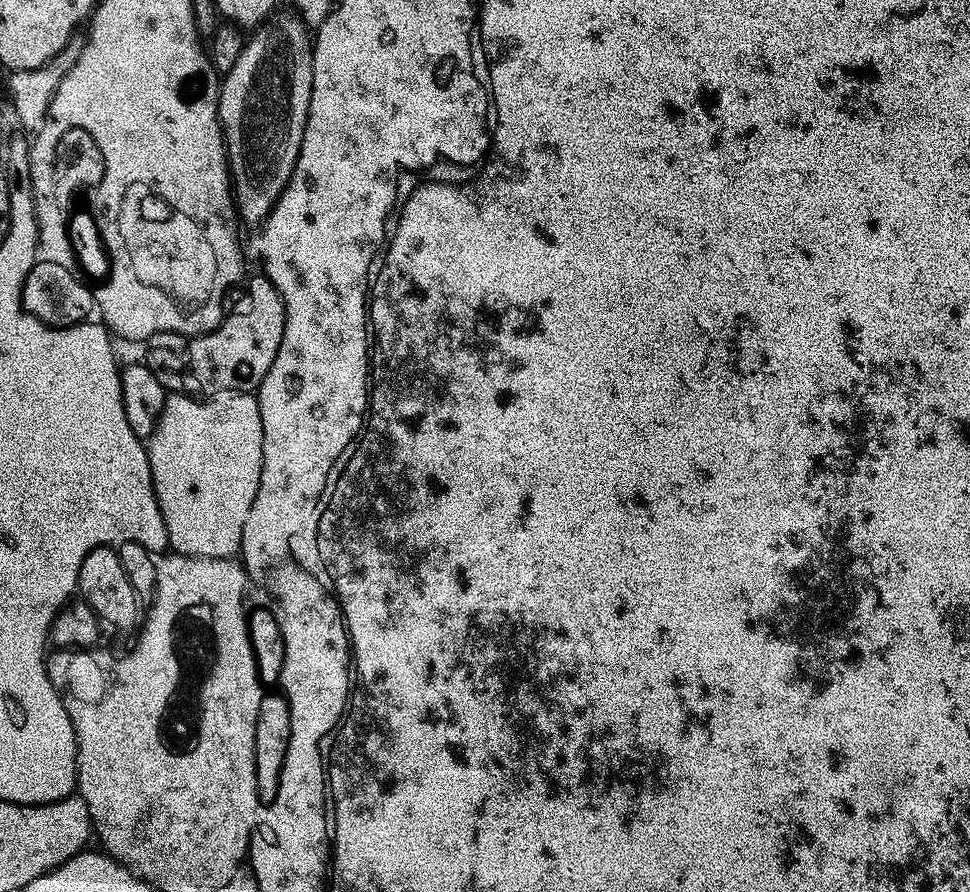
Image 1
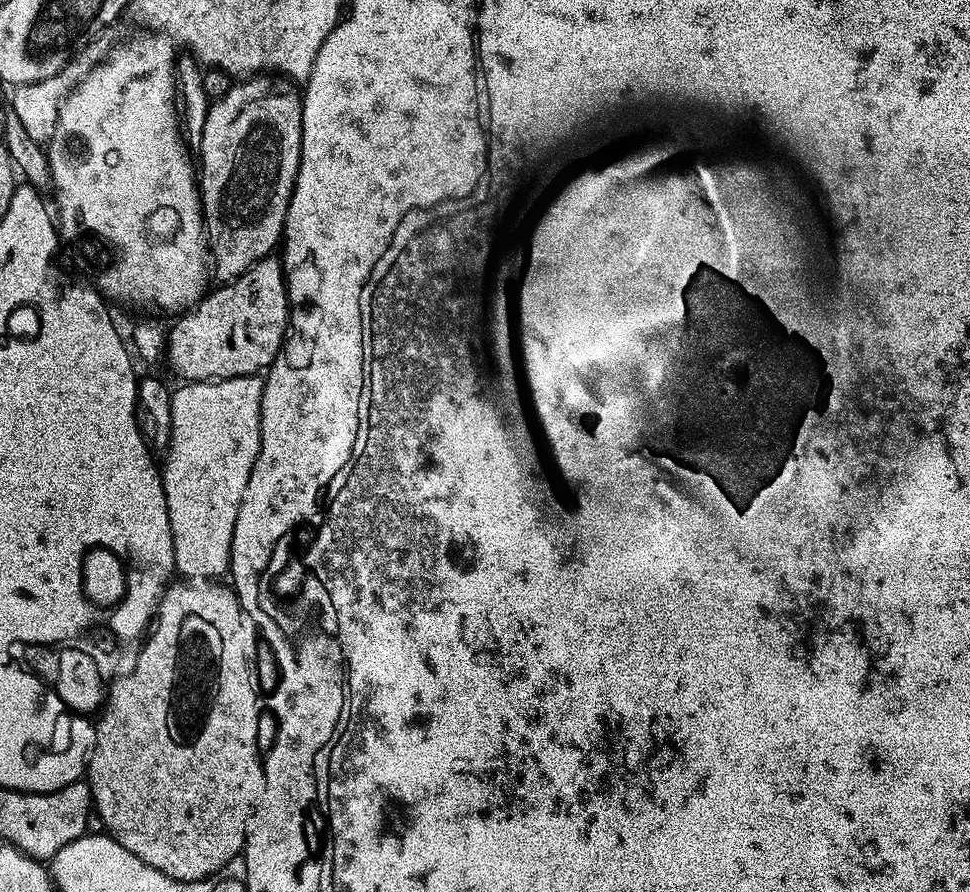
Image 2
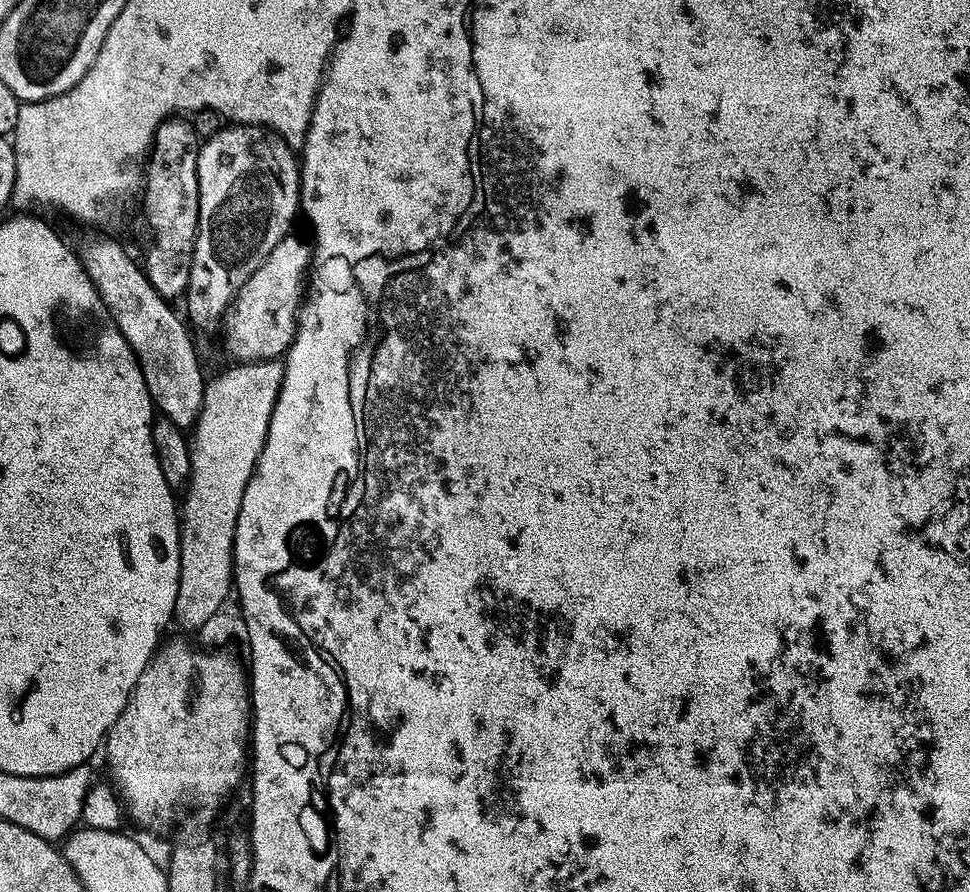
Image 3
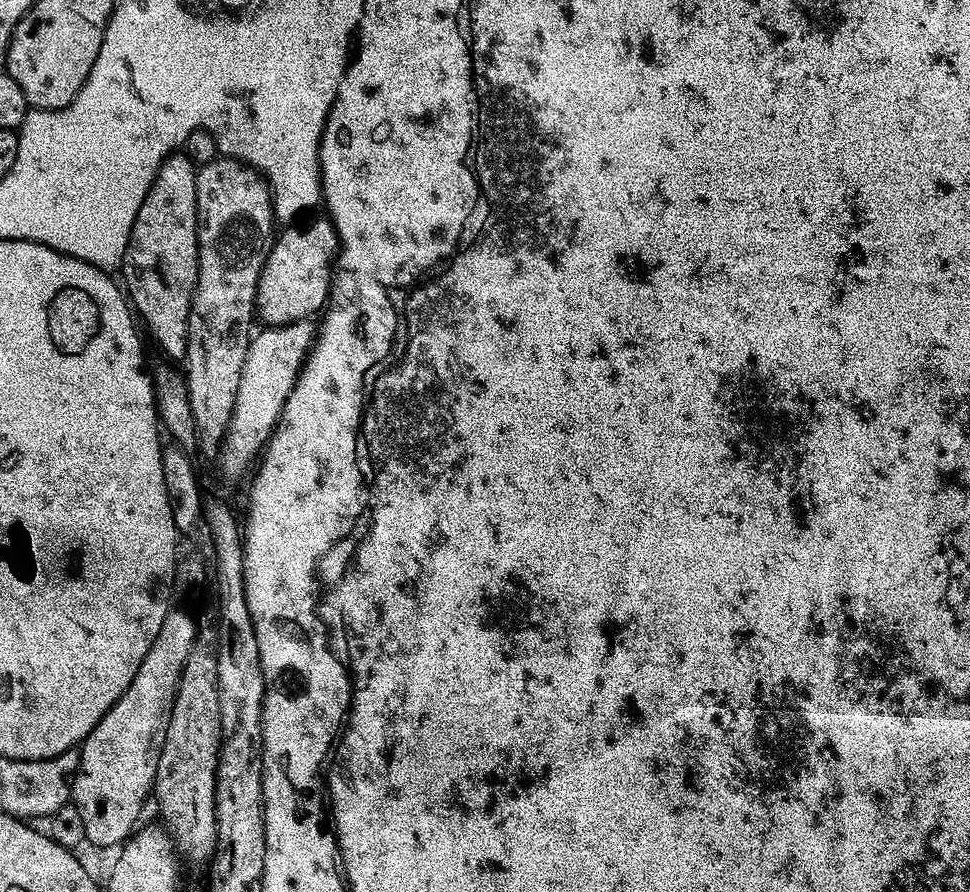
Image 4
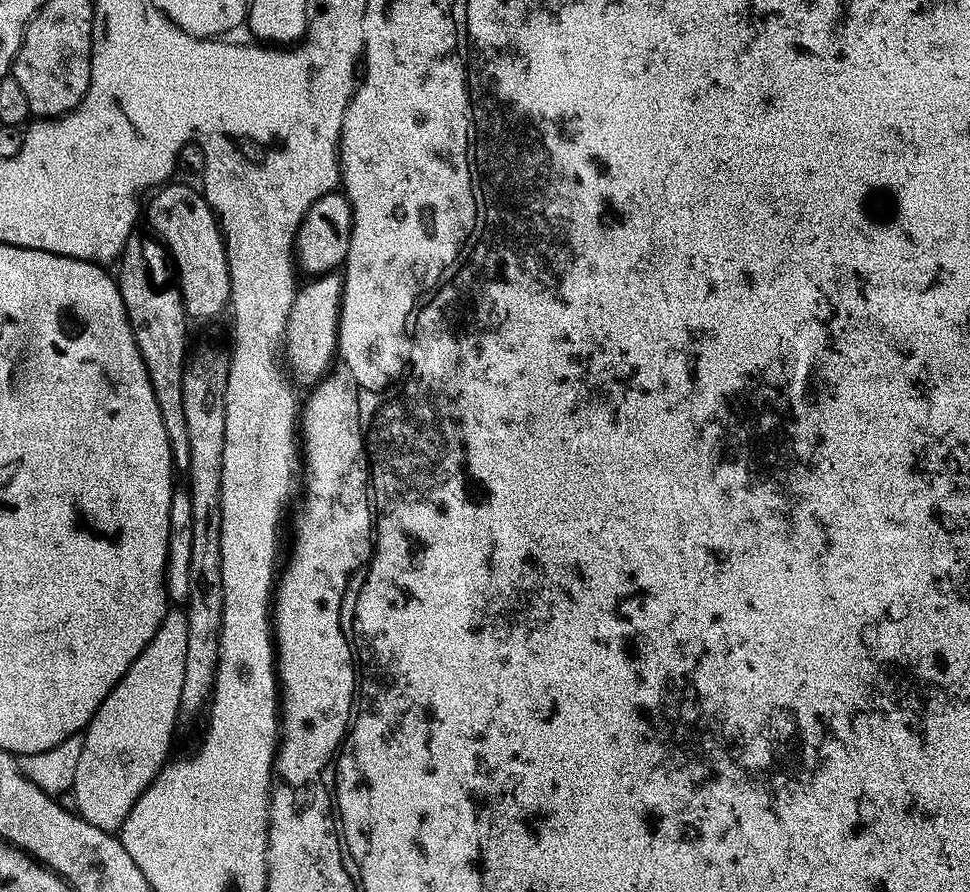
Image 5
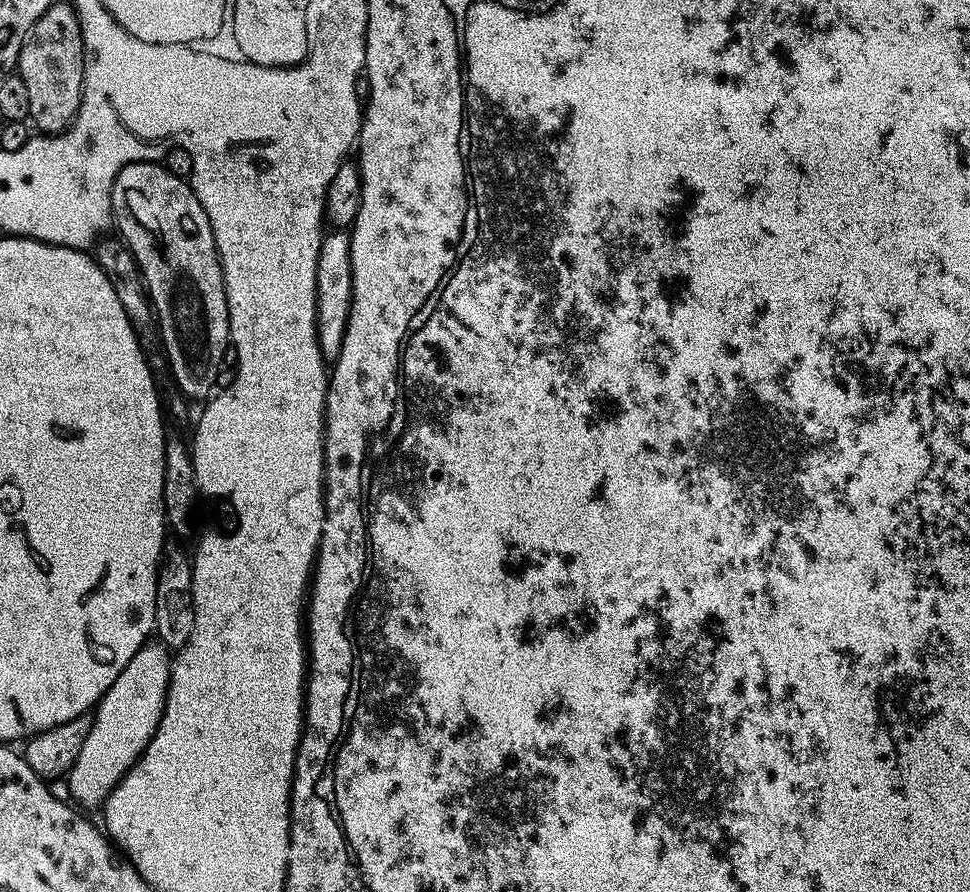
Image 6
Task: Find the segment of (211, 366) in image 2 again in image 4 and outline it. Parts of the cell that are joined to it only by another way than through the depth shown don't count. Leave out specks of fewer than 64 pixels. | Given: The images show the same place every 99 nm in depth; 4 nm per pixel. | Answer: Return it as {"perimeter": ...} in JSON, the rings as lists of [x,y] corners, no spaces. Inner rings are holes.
{"perimeter":[[[331,219],[312,220],[309,224],[288,226],[284,233],[275,237],[268,254],[268,265],[264,268],[264,275],[260,277],[260,291],[258,293],[258,316],[263,319],[269,329],[284,328],[287,324],[297,324],[303,320],[312,320],[325,311],[330,300],[332,282],[334,279],[334,265],[340,255],[340,236],[336,233]]]}

